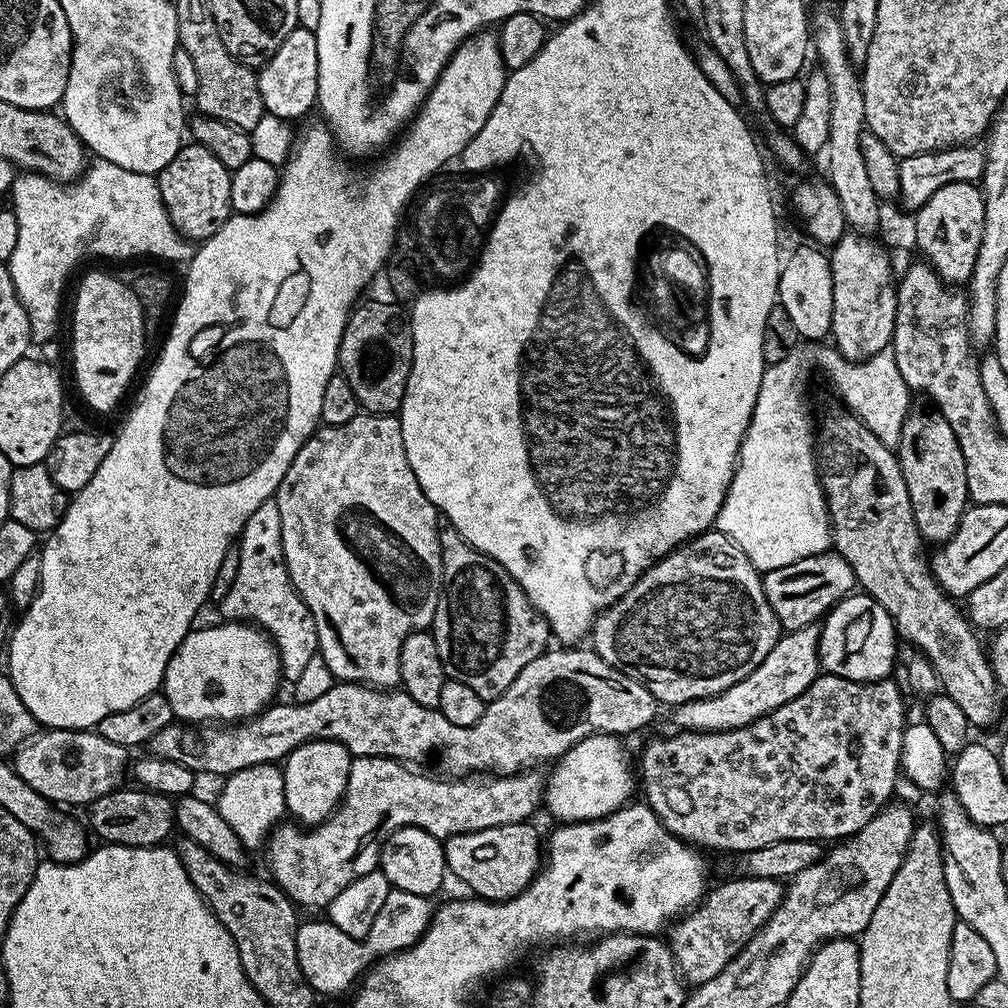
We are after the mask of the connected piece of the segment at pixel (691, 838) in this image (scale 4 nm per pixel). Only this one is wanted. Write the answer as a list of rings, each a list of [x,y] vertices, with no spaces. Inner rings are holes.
[[[821,674],[821,675],[820,675],[820,676],[819,676],[819,678],[818,678],[818,679],[816,679],[816,680],[815,680],[815,681],[814,681],[814,683],[813,683],[813,684],[811,684],[811,685],[810,685],[810,687],[809,687],[809,688],[808,688],[808,689],[807,689],[807,690],[805,690],[805,691],[804,691],[804,692],[803,692],[803,693],[802,693],[802,694],[798,694],[798,698],[794,698],[794,699],[793,699],[793,700],[791,700],[791,701],[790,701],[790,702],[786,702],[786,704],[785,704],[785,705],[784,705],[784,706],[778,706],[778,708],[777,708],[777,709],[776,709],[776,710],[774,710],[774,711],[773,711],[773,712],[767,712],[767,713],[766,713],[766,714],[765,714],[765,715],[764,715],[764,716],[763,716],[763,717],[762,717],[762,718],[758,718],[758,719],[757,719],[757,720],[755,720],[755,721],[754,721],[754,722],[750,722],[750,723],[749,723],[749,724],[748,724],[748,725],[747,725],[747,726],[745,726],[745,728],[731,728],[731,729],[730,729],[730,730],[722,730],[722,731],[721,731],[721,732],[688,732],[688,731],[685,731],[685,730],[680,730],[680,731],[677,731],[677,732],[676,732],[676,733],[675,733],[675,734],[672,734],[672,735],[676,735],[676,736],[664,736],[664,737],[662,737],[662,738],[661,738],[661,740],[652,740],[652,741],[650,741],[650,742],[649,742],[649,744],[648,744],[648,745],[646,745],[646,746],[645,746],[645,748],[644,748],[644,753],[642,753],[642,754],[641,754],[641,756],[640,756],[640,760],[639,760],[639,756],[638,756],[638,780],[639,780],[639,783],[640,783],[640,784],[641,784],[641,785],[642,785],[642,792],[643,792],[643,788],[644,788],[644,796],[645,796],[645,797],[644,797],[644,796],[643,796],[643,799],[644,799],[644,800],[645,800],[645,801],[646,801],[646,803],[647,803],[647,805],[648,805],[648,807],[649,807],[649,808],[652,808],[652,809],[653,809],[653,810],[654,810],[654,814],[655,814],[655,815],[656,815],[656,816],[657,816],[657,818],[659,818],[659,820],[660,820],[660,821],[661,821],[661,822],[662,822],[662,823],[664,823],[664,825],[665,825],[665,826],[666,826],[666,830],[670,830],[670,831],[671,831],[671,832],[672,832],[672,833],[673,833],[673,834],[674,834],[674,835],[676,835],[676,837],[677,837],[677,838],[679,838],[679,839],[680,839],[680,840],[683,840],[683,841],[685,841],[685,842],[687,842],[687,843],[689,843],[689,844],[691,844],[691,845],[693,845],[693,846],[699,846],[699,847],[700,847],[700,848],[701,848],[701,849],[704,849],[704,848],[717,848],[717,850],[718,850],[718,851],[720,851],[720,852],[732,852],[732,853],[731,853],[731,854],[739,854],[739,853],[742,853],[742,852],[748,852],[748,851],[754,851],[754,850],[758,850],[758,849],[759,849],[759,848],[760,848],[760,847],[766,847],[766,845],[768,845],[768,844],[772,844],[772,843],[776,843],[776,842],[782,842],[782,841],[783,841],[783,840],[788,840],[788,839],[806,839],[806,840],[814,840],[814,841],[819,841],[819,842],[826,842],[826,840],[828,840],[828,841],[827,841],[827,842],[839,842],[839,841],[841,841],[841,840],[843,840],[843,839],[845,839],[845,838],[847,838],[847,837],[850,837],[850,836],[853,836],[853,835],[854,835],[854,834],[855,834],[855,832],[857,832],[857,831],[858,831],[858,830],[862,830],[862,826],[866,826],[866,822],[870,822],[870,821],[871,821],[871,820],[873,820],[873,818],[874,818],[874,817],[875,817],[875,816],[876,816],[876,815],[878,815],[878,814],[879,814],[879,813],[880,813],[880,812],[881,812],[881,810],[882,810],[882,809],[884,809],[884,805],[885,805],[885,804],[887,804],[887,803],[889,803],[889,801],[891,801],[891,800],[892,800],[892,799],[893,799],[893,796],[892,796],[892,791],[894,791],[894,790],[895,790],[895,788],[896,788],[896,775],[897,775],[897,776],[898,776],[898,777],[899,777],[899,776],[900,776],[900,775],[901,775],[901,772],[902,772],[902,769],[901,769],[901,758],[900,758],[900,752],[901,752],[901,750],[902,750],[902,749],[903,749],[903,748],[902,748],[902,742],[903,742],[903,734],[904,734],[904,730],[905,730],[905,727],[906,727],[906,719],[905,719],[905,720],[904,720],[904,696],[903,696],[903,694],[902,694],[902,693],[900,693],[900,688],[899,688],[899,686],[898,686],[898,685],[896,685],[896,684],[895,684],[895,682],[894,682],[894,681],[895,681],[895,679],[892,679],[892,678],[889,678],[889,679],[886,679],[886,680],[870,680],[870,681],[867,681],[867,682],[865,682],[865,681],[862,681],[862,680],[847,680],[847,679],[846,679],[846,678],[842,678],[842,677],[841,677],[841,676],[833,676],[833,675],[831,675],[831,674]]]

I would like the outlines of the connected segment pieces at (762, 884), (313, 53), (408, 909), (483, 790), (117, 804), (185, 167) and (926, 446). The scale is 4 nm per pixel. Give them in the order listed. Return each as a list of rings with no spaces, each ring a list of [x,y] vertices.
[[[746,876],[729,879],[725,884],[718,885],[717,888],[715,885],[695,908],[679,917],[671,925],[672,956],[676,960],[676,967],[680,969],[681,977],[689,985],[705,984],[710,982],[710,978],[722,974],[722,970],[726,970],[726,966],[746,946],[746,942],[750,942],[753,934],[772,917],[774,910],[780,904],[780,899],[784,897],[785,885],[779,879]]]
[[[296,27],[286,34],[286,42],[274,50],[274,58],[270,58],[264,63],[263,68],[259,69],[256,77],[258,90],[262,94],[265,113],[276,115],[278,118],[287,122],[295,122],[299,116],[304,116],[308,111],[317,107],[316,95],[318,94],[318,42],[316,33],[302,27]]]
[[[391,887],[370,930],[362,939],[351,939],[326,918],[299,923],[295,945],[298,946],[298,966],[302,966],[304,981],[321,997],[342,995],[363,977],[375,961],[416,944],[428,931],[435,917],[435,909],[431,897]]]
[[[357,756],[353,759],[350,778],[340,805],[323,824],[304,831],[295,823],[284,822],[268,836],[266,851],[268,864],[272,867],[271,879],[290,897],[293,904],[301,909],[327,909],[331,900],[337,898],[352,880],[378,868],[384,843],[399,828],[421,828],[443,842],[454,834],[477,832],[503,824],[523,824],[535,810],[536,803],[541,803],[546,787],[536,770],[496,774],[491,778],[437,778],[435,775],[419,776],[416,772],[419,771],[413,770],[407,763],[390,760],[386,756]]]
[[[121,786],[115,792],[104,794],[94,801],[87,809],[87,823],[92,823],[91,831],[101,836],[101,841],[109,844],[121,844],[127,848],[150,848],[160,846],[165,843],[164,840],[176,828],[176,805],[173,797],[164,796],[161,792],[149,792],[139,786]]]
[[[195,142],[185,143],[158,174],[162,202],[170,222],[189,242],[203,242],[212,237],[233,215],[230,202],[232,172],[210,150]]]
[[[913,407],[904,419],[898,459],[917,530],[925,541],[943,542],[956,533],[960,519],[970,504],[966,458],[962,454],[962,446],[958,446],[958,438],[950,422],[946,422],[944,415],[935,407],[927,407]]]

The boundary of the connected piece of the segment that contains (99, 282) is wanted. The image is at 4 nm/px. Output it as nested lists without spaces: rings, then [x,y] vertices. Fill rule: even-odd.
[[[108,272],[86,273],[76,288],[76,301],[72,304],[72,368],[76,371],[76,384],[80,387],[81,398],[94,411],[108,412],[123,398],[128,383],[140,368],[144,343],[144,315],[132,287]]]

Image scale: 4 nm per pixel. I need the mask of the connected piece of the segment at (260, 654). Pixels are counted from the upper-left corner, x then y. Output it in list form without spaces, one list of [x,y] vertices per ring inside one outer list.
[[[249,622],[217,623],[213,628],[197,627],[189,632],[166,666],[162,694],[167,698],[177,721],[243,722],[255,718],[273,703],[272,695],[276,687],[282,684],[279,650],[263,628]]]

